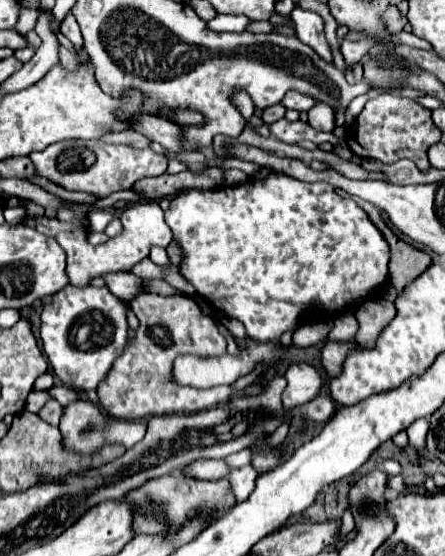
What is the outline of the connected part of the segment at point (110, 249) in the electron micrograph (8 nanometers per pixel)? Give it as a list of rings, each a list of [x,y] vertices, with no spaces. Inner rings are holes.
[[[135,202],[131,204],[131,208],[125,208],[121,212],[121,224],[123,230],[109,238],[105,244],[101,246],[91,246],[87,242],[87,228],[85,228],[85,218],[89,208],[83,206],[73,206],[71,208],[75,212],[75,220],[73,222],[61,222],[61,220],[49,220],[49,218],[25,218],[23,222],[39,232],[43,232],[45,236],[53,236],[57,238],[57,242],[61,244],[61,248],[67,252],[67,274],[73,286],[87,286],[91,278],[97,278],[105,272],[119,272],[119,270],[131,270],[137,262],[141,262],[147,254],[149,254],[149,246],[157,244],[157,246],[169,246],[171,244],[171,230],[165,224],[164,211],[157,202]]]

